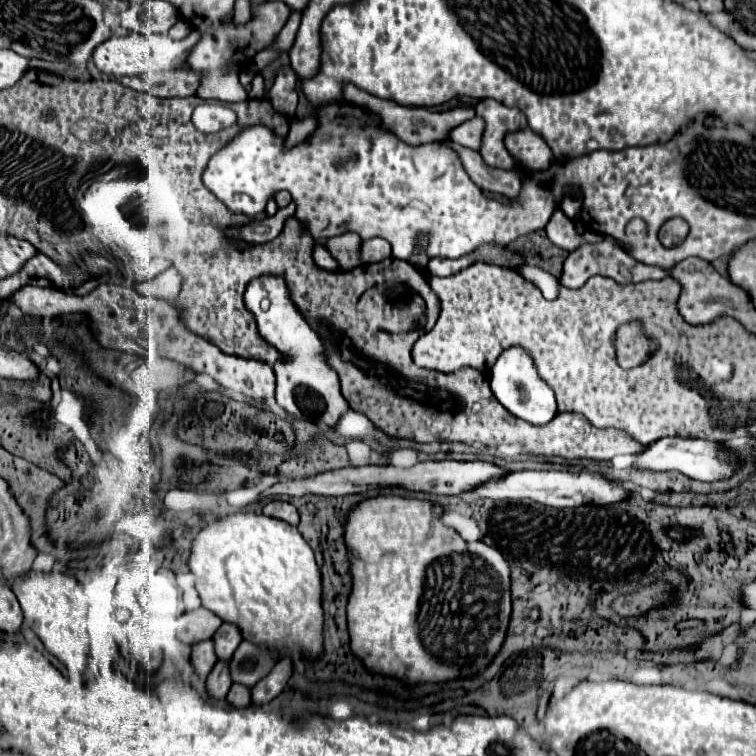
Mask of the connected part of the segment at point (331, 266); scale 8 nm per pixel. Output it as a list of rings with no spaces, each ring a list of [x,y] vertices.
[[[314,246],[312,258],[314,258],[314,264],[319,268],[328,271],[338,270],[338,262],[330,256],[330,252],[328,252],[324,246]]]

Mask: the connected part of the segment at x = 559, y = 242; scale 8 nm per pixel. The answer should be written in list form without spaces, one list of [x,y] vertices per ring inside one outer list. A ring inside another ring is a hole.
[[[560,208],[554,210],[550,222],[546,224],[546,234],[556,246],[560,246],[560,248],[564,248],[568,252],[574,252],[578,246],[582,246],[586,242],[598,243],[604,238],[604,235],[589,230],[583,234],[578,234],[574,222],[568,216],[564,216]]]

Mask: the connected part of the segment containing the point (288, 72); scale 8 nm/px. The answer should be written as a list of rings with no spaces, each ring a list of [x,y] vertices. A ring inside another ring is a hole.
[[[284,68],[278,72],[272,88],[268,90],[268,98],[272,106],[286,118],[294,118],[294,94],[296,94],[298,80],[300,78],[292,68]]]

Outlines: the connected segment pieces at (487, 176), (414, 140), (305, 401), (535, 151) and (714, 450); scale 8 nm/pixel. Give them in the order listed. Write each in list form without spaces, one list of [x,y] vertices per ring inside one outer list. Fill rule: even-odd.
[[[446,142],[452,150],[458,152],[464,170],[472,178],[472,182],[486,192],[502,194],[508,200],[516,200],[520,196],[520,174],[516,170],[500,170],[500,168],[490,168],[482,156],[476,150],[468,150],[462,146],[456,146],[454,142]]]
[[[344,86],[342,90],[344,98],[354,102],[354,104],[364,104],[366,108],[370,108],[372,112],[380,114],[382,116],[382,124],[384,128],[392,130],[400,140],[404,140],[406,144],[426,144],[426,142],[442,142],[450,140],[449,132],[464,124],[466,120],[474,118],[474,110],[472,108],[454,108],[454,110],[446,110],[446,112],[432,112],[428,108],[404,108],[404,106],[398,106],[396,102],[388,102],[388,100],[380,100],[376,96],[370,96],[366,92],[362,92],[360,88],[356,86]]]
[[[258,276],[258,278],[250,280],[248,286],[246,286],[246,292],[244,292],[244,304],[246,304],[248,312],[254,316],[256,324],[258,324],[260,336],[282,354],[282,360],[278,360],[274,364],[274,368],[276,368],[276,372],[274,372],[276,374],[276,402],[288,414],[292,414],[296,418],[304,418],[304,420],[310,420],[310,422],[322,422],[322,424],[334,426],[338,422],[338,418],[342,416],[342,412],[348,408],[348,404],[344,402],[344,396],[340,394],[338,374],[328,364],[328,354],[326,354],[324,342],[310,328],[310,324],[300,316],[300,312],[296,310],[294,302],[290,300],[290,290],[288,290],[284,278],[278,278],[278,276]]]
[[[530,128],[508,132],[504,138],[504,146],[508,152],[512,152],[514,160],[528,170],[546,170],[554,160],[552,150],[544,142],[544,138]]]
[[[662,438],[652,442],[642,454],[638,454],[632,466],[648,468],[648,470],[678,470],[694,480],[716,482],[716,480],[732,478],[736,474],[738,458],[730,454],[724,446],[710,444],[702,438]]]

